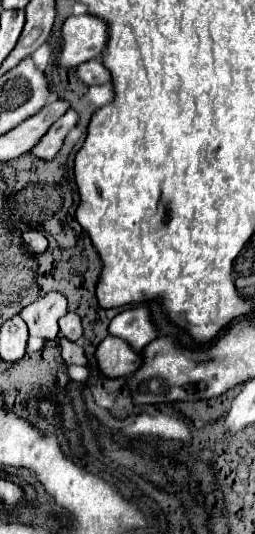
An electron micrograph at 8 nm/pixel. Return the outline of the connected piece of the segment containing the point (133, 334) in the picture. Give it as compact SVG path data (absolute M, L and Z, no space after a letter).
M127 308L121 314L117 314L109 324L109 334L123 338L133 350L141 352L145 344L149 344L157 332L151 324L151 314L147 308Z

